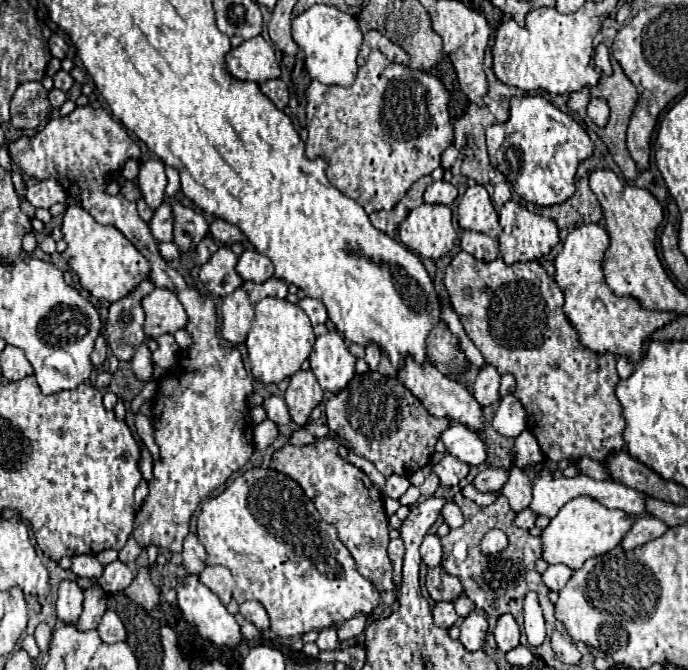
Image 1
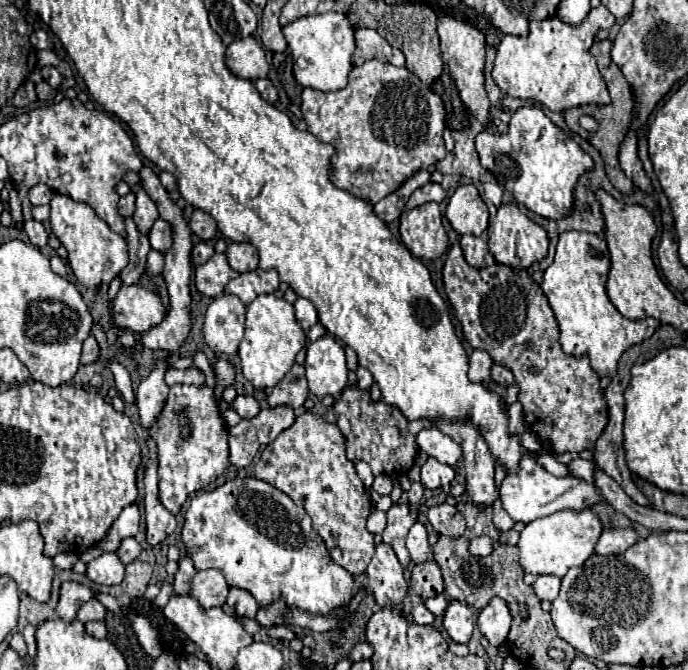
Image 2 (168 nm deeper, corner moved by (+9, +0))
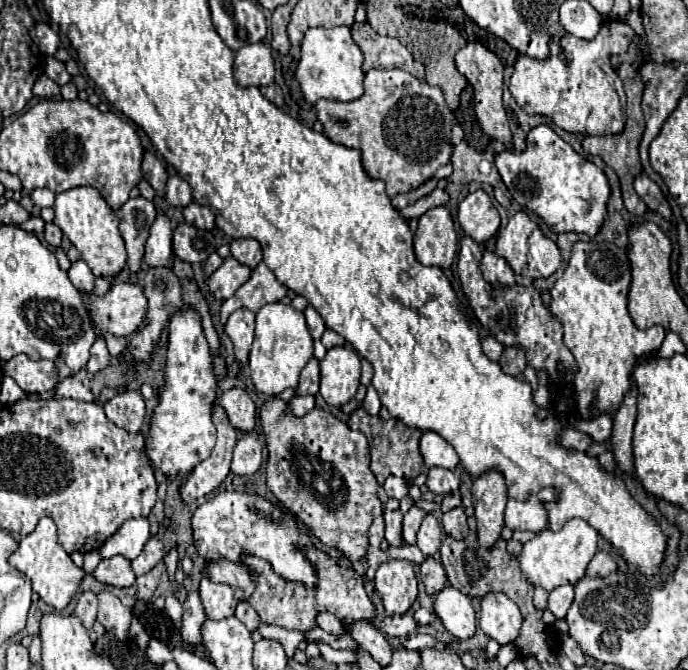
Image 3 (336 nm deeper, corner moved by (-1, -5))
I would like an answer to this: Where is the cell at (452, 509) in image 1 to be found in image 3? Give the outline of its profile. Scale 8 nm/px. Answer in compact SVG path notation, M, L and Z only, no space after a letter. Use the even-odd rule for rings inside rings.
M455 507L447 513L443 513L443 527L447 531L447 535L459 539L463 537L463 533L467 533L467 517L463 507Z

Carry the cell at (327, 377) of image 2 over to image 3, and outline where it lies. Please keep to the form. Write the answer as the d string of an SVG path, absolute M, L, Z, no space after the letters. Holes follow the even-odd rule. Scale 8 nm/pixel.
M333 347L321 361L321 395L331 407L349 403L359 387L361 363L351 347Z

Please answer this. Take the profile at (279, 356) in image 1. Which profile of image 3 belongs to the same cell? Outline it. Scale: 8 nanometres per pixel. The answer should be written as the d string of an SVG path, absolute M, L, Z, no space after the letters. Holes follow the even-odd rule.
M267 303L259 309L255 319L255 341L249 353L251 379L257 391L265 395L279 395L287 387L295 387L299 383L299 373L313 357L313 339L309 335L305 315L295 311L291 305L283 303Z

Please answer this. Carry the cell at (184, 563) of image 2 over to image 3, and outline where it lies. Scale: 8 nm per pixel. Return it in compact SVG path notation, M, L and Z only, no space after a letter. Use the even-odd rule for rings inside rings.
M197 591L187 595L187 601L183 603L183 619L181 619L181 637L185 643L191 645L201 645L203 643L203 635L201 635L201 627L207 619L203 605L201 605L201 597Z

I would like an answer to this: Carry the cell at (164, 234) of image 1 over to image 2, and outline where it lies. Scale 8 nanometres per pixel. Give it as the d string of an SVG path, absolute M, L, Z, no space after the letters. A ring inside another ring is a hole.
M157 218L151 232L149 232L149 240L151 240L151 248L159 250L159 252L165 252L171 244L171 228L165 220Z

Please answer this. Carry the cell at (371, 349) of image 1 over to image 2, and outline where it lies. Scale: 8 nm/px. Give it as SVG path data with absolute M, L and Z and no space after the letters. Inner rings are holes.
M359 366L359 368L357 368L357 386L363 388L363 390L369 390L371 384L373 384L373 376L371 376L371 372L369 372L367 368Z

